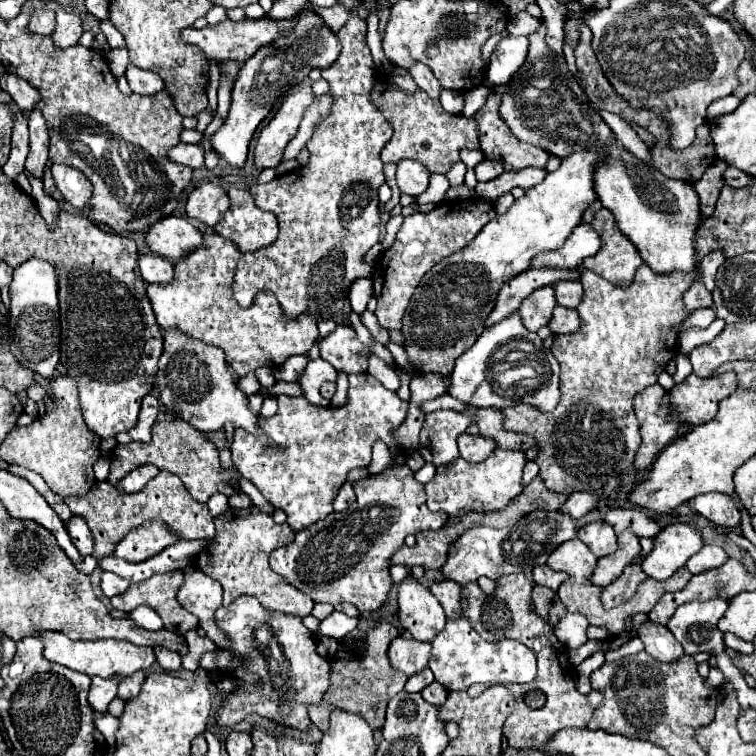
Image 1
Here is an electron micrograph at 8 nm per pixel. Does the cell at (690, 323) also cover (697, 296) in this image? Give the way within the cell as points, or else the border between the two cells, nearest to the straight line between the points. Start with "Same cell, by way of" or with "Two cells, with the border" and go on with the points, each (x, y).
Two cells, with the border (690, 314), (697, 312), (698, 310), (703, 310), (704, 308), (714, 308)

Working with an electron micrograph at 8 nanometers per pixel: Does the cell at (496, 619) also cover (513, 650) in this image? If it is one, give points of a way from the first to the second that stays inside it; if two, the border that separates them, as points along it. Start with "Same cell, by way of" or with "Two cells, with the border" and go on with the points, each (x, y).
Two cells, with the border (469, 620), (473, 629), (487, 641), (520, 641), (523, 645), (529, 647), (531, 651), (535, 652), (536, 664), (538, 664)

